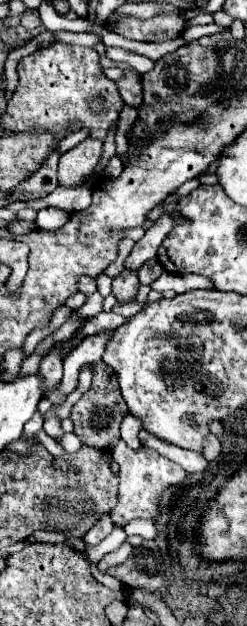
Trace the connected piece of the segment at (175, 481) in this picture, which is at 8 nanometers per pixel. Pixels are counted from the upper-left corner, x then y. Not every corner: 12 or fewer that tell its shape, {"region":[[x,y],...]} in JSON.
{"region":[[124,441],[112,451],[120,467],[116,527],[160,513],[160,493],[188,473],[154,449],[128,461]]}

